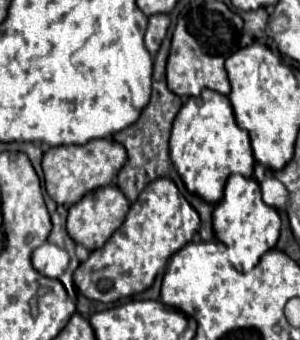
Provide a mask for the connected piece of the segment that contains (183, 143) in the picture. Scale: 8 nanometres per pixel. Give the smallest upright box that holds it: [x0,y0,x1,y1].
[169,90,256,204]

